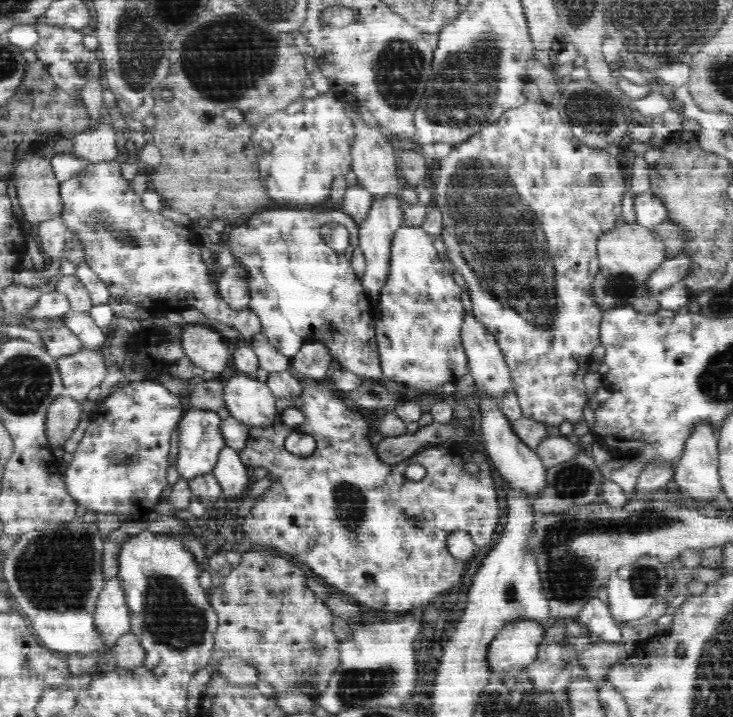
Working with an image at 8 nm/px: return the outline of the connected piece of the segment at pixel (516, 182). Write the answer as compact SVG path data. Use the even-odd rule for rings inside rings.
M526 100L520 108L506 109L494 124L484 127L464 142L453 145L450 153L438 160L438 182L434 189L434 202L443 216L441 238L445 244L444 258L452 270L457 270L466 281L468 295L472 302L475 318L492 334L503 352L511 386L517 394L524 417L542 421L546 425L557 426L562 422L580 422L582 408L588 408L588 396L584 387L584 376L591 368L592 352L601 344L601 321L603 310L595 304L592 296L592 284L598 277L598 239L606 232L613 230L614 223L622 214L622 196L628 190L622 173L623 163L619 157L611 156L603 148L582 144L574 137L573 132L560 120L556 112L556 103L548 104L543 100Z

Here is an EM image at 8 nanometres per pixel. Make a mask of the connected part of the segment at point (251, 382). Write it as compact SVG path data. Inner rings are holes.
M238 374L224 383L224 405L230 416L249 427L270 427L279 418L277 398L267 383Z

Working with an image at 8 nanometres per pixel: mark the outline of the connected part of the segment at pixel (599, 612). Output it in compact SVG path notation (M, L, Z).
M595 598L584 604L574 617L590 634L599 635L602 641L622 643L621 627L612 619L608 605Z

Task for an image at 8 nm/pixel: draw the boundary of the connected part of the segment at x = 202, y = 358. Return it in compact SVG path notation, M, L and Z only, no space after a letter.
M205 324L186 325L182 334L182 349L194 365L217 376L225 370L230 358L226 339Z

